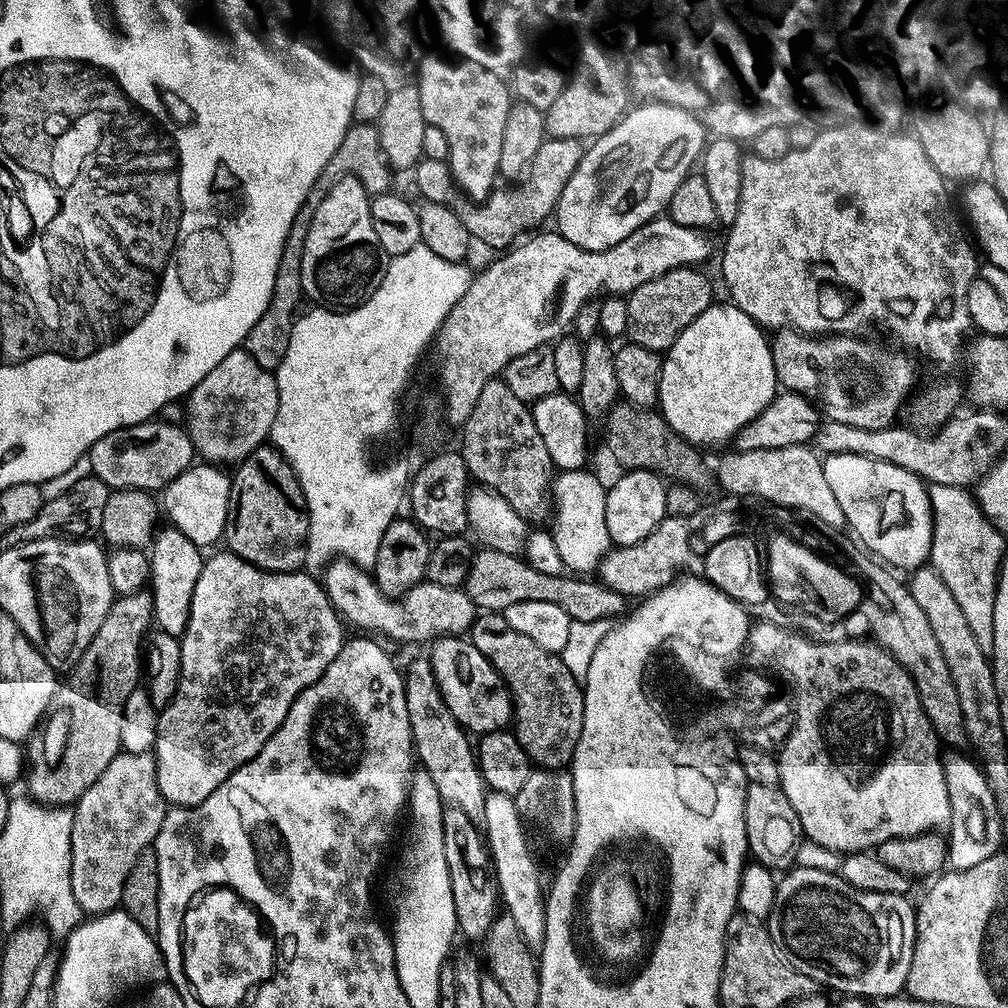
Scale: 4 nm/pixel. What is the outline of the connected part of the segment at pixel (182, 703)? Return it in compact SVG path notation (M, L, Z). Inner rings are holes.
M221 550L217 556L209 555L202 566L202 574L198 574L198 582L194 582L194 598L190 602L190 618L184 635L179 637L181 646L180 681L177 682L177 690L172 700L165 708L159 709L156 721L156 747L154 749L156 777L158 778L158 790L162 794L165 805L178 808L198 806L202 802L206 802L206 798L210 798L210 794L214 794L214 790L218 790L218 786L222 786L222 782L226 782L226 778L230 778L230 774L237 772L243 764L249 764L264 749L270 737L280 729L282 722L288 716L290 706L298 698L298 694L302 694L302 690L306 690L314 682L318 682L318 678L322 678L322 674L326 674L330 662L334 662L334 658L338 658L338 654L344 649L346 643L344 628L346 629L345 621L341 620L337 614L336 607L324 593L323 583L315 575L304 570L267 572L227 550Z

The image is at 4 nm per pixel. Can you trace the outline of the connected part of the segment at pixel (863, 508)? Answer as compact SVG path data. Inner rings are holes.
M862 454L825 455L822 463L826 482L838 498L838 506L842 506L847 527L856 531L856 536L869 548L877 561L891 566L893 569L908 568L915 570L929 563L932 540L931 499L925 481L915 476L910 470L902 470L902 466L894 466L890 462L882 462L874 458L866 458Z

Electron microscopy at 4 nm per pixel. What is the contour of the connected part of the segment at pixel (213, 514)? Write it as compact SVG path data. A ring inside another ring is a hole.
M196 462L193 463L192 467L186 469L182 475L178 478L174 478L174 482L170 482L167 488L163 489L162 492L162 512L168 515L167 523L171 525L171 527L175 528L177 532L181 532L182 534L186 534L186 538L190 538L190 542L194 542L196 547L204 550L207 549L207 544L220 544L222 537L224 535L224 527L226 526L226 522L228 521L228 503L230 502L230 494L232 493L232 477L229 475L227 471L223 467L210 464L207 462Z

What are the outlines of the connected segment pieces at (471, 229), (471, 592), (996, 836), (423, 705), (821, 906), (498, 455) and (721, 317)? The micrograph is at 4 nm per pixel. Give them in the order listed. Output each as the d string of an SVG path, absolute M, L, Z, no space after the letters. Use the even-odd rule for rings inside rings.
M545 139L538 154L534 154L532 169L528 171L527 176L515 186L497 187L483 202L473 202L462 195L460 189L456 187L452 172L443 159L421 159L414 169L416 188L424 195L423 199L427 203L444 204L455 210L458 218L462 218L462 226L466 226L466 230L472 235L473 241L480 243L481 240L488 248L508 250L525 234L539 229L541 227L539 224L547 216L549 219L555 213L556 204L564 196L566 182L574 174L574 170L580 166L584 149L585 145L579 140Z
M481 547L473 555L468 577L464 579L462 587L477 609L484 612L503 614L507 608L514 606L514 602L554 602L554 606L562 606L569 618L578 622L612 622L623 617L626 612L625 596L610 590L599 579L581 578L576 574L542 574L541 571L532 569L520 556L502 554L486 547Z
M952 750L942 760L946 794L950 798L950 827L946 832L948 864L955 870L970 870L970 866L986 862L986 858L1001 851L1000 843L1004 840L1004 824L1000 821L1002 809L992 793L992 787L977 761L964 754L963 751Z
M431 659L412 660L408 664L408 669L403 669L404 693L406 694L406 714L410 714L410 730L412 731L412 746L415 759L419 767L426 774L430 774L434 787L438 794L444 799L445 805L450 808L462 810L466 818L475 828L483 829L486 822L486 798L489 789L484 782L484 776L480 773L477 753L474 751L474 744L468 741L470 738L466 729L456 720L454 714L450 712L450 707L443 700L442 690L435 678L435 672L432 669Z
M796 866L785 871L783 876L777 883L776 901L772 907L775 919L780 919L779 935L782 940L784 935L783 943L786 948L788 943L787 951L793 957L801 956L805 960L803 963L814 973L817 985L824 987L825 984L852 998L898 996L905 991L916 941L916 909L907 895L858 890L839 874L826 870Z
M493 378L490 382L486 382L482 394L478 394L478 402L474 402L474 410L470 410L470 418L462 426L462 432L464 432L464 448L462 447L462 455L468 467L469 477L471 477L477 485L489 488L490 491L499 494L526 522L532 522L532 520L547 521L550 516L550 493L554 479L554 465L550 454L546 450L546 442L542 442L542 434L538 434L538 426L534 426L531 407L529 407L525 401L519 400L517 396L510 391L510 386L504 384L503 379Z
M714 302L668 349L660 365L658 411L697 449L735 441L736 435L778 394L772 345L765 329L731 302Z

